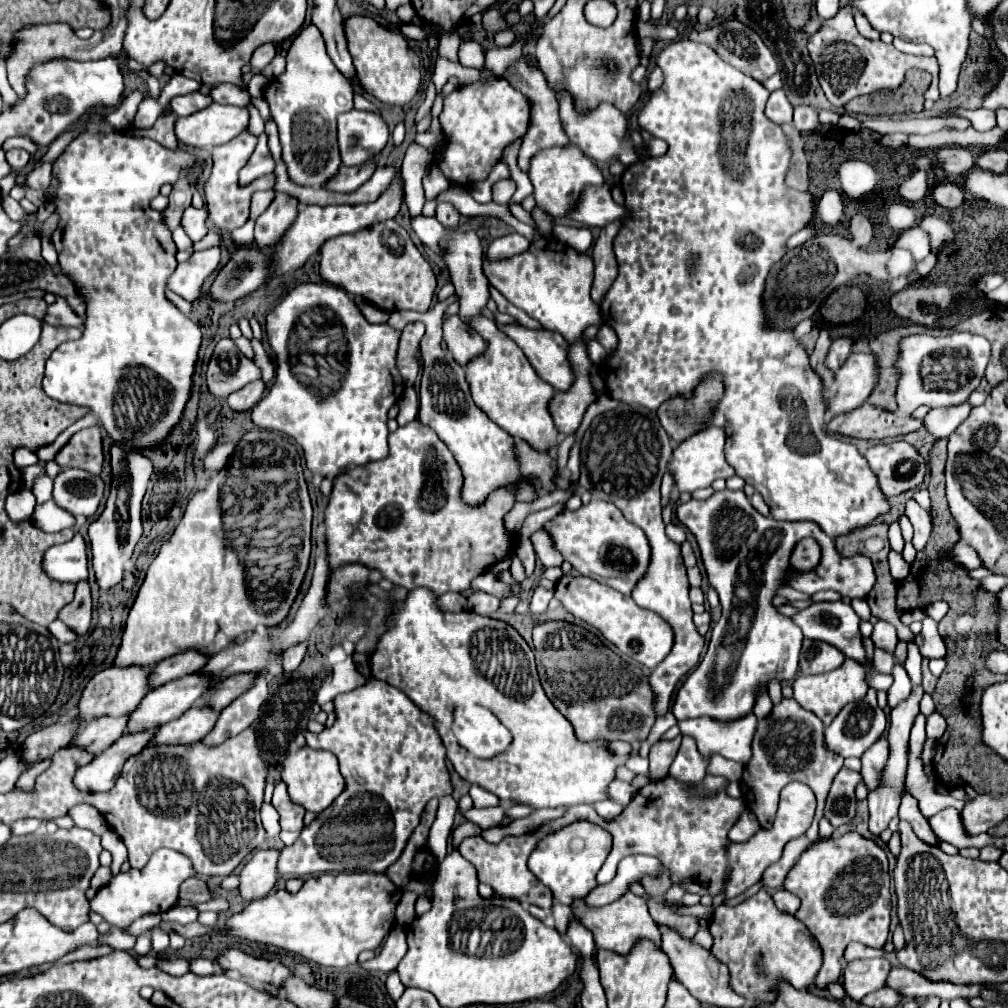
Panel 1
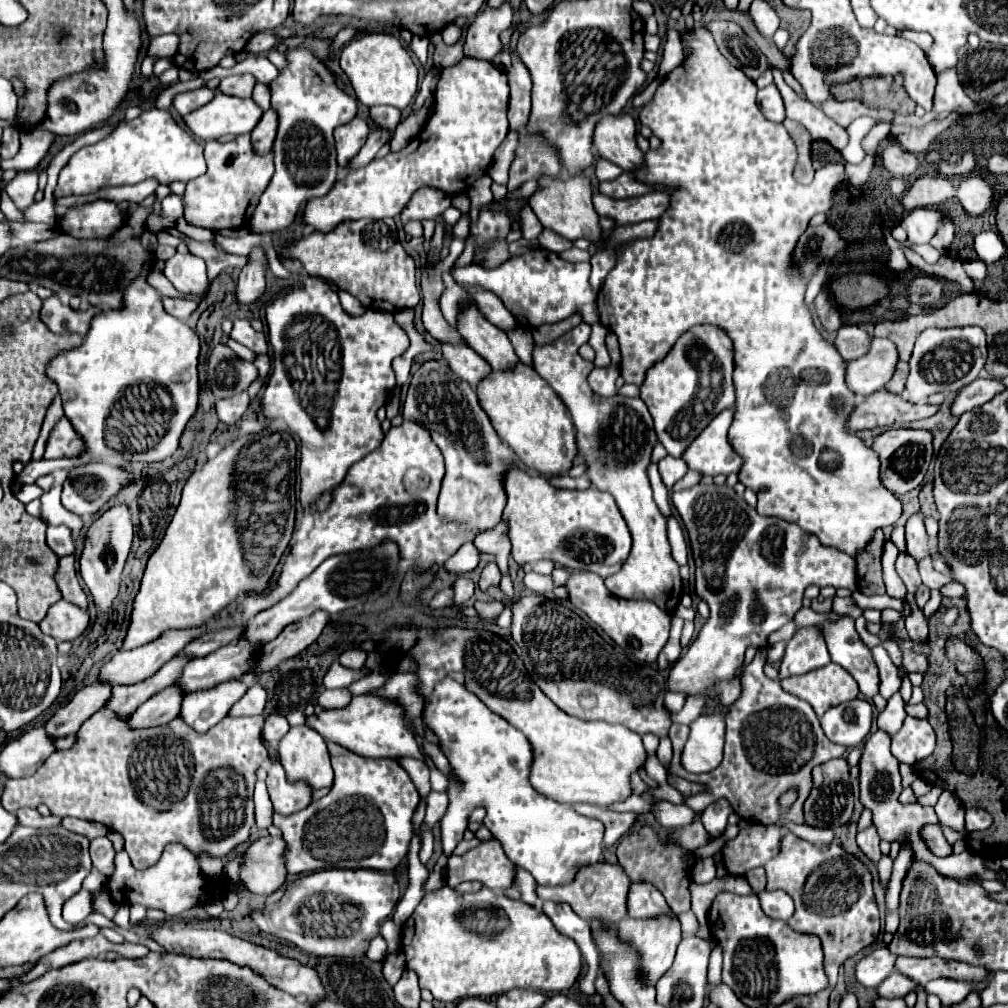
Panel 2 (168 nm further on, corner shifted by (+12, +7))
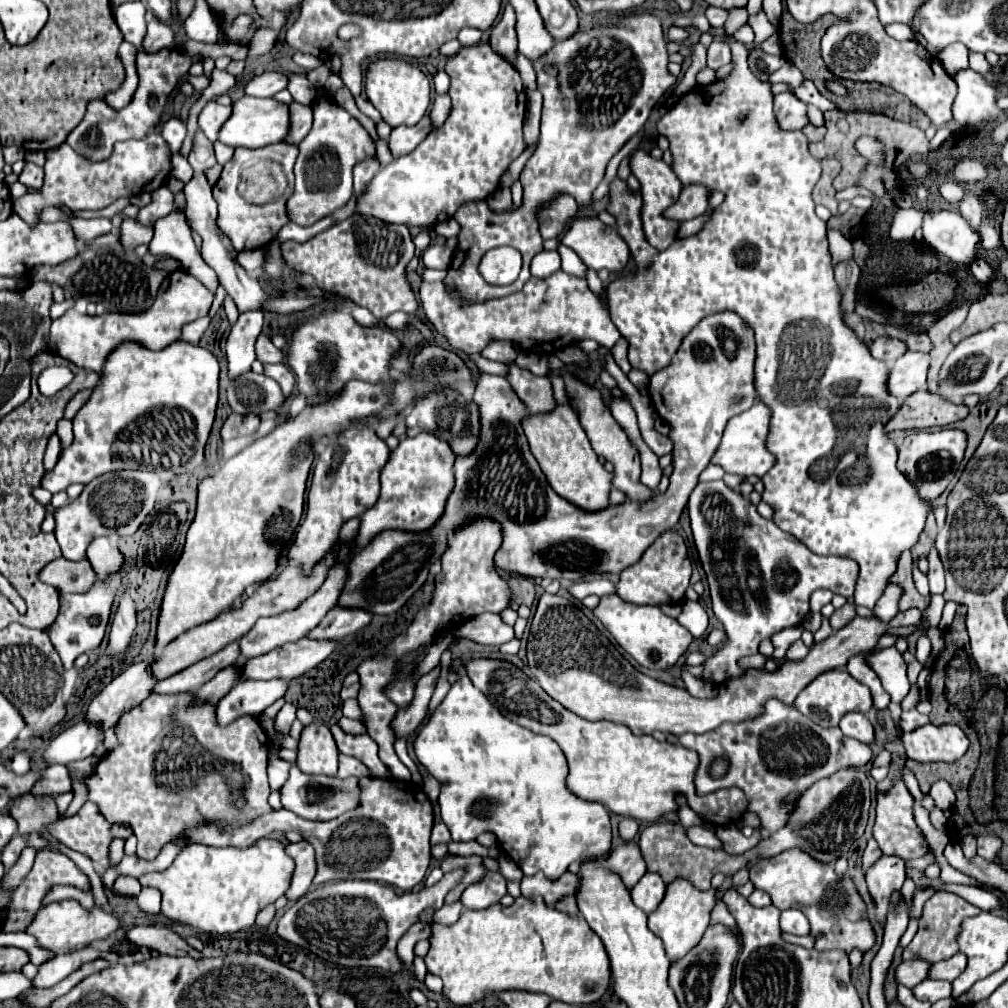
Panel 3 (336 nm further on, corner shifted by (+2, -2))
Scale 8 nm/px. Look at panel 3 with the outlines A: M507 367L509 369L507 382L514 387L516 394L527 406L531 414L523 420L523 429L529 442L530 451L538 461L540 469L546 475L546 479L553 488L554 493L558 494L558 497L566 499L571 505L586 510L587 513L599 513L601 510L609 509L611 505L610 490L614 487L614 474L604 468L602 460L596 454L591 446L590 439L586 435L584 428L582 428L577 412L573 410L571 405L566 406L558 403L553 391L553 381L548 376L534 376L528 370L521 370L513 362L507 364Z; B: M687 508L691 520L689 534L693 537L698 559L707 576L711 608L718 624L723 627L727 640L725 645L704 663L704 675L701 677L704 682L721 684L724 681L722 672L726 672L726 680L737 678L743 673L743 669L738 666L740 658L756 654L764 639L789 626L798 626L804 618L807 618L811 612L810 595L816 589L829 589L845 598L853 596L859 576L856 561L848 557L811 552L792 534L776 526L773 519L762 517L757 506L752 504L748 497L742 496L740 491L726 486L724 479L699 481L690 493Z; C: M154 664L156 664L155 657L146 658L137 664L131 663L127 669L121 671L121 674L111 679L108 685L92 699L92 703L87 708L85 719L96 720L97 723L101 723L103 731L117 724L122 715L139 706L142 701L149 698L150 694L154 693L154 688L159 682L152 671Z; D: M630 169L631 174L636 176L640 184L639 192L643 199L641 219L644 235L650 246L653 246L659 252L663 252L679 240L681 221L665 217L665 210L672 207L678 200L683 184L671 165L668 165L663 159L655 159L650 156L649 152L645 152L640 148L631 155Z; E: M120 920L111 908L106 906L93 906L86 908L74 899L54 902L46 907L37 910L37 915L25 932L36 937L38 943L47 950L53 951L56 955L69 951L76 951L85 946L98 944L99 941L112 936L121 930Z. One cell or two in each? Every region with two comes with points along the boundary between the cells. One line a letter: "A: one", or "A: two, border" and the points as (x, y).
A: two, border (559, 403), (551, 412), (531, 415)
B: one
C: one
D: one
E: one

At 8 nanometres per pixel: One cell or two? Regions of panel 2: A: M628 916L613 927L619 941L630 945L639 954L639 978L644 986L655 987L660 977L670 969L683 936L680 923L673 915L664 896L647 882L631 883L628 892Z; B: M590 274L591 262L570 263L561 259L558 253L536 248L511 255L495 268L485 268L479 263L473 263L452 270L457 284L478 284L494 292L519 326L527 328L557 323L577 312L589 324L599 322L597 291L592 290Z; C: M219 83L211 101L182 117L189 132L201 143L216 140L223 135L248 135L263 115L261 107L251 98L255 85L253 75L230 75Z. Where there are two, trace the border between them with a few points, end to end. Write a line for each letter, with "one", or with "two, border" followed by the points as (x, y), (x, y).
A: two, border (671, 915), (651, 918), (627, 916)
B: one
C: two, border (217, 90), (229, 95), (250, 98)

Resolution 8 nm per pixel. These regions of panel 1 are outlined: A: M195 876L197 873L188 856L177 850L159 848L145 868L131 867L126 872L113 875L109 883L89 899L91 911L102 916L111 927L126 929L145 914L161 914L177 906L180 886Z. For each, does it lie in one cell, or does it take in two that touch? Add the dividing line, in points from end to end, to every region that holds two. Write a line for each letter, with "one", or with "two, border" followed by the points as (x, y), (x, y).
A: one

